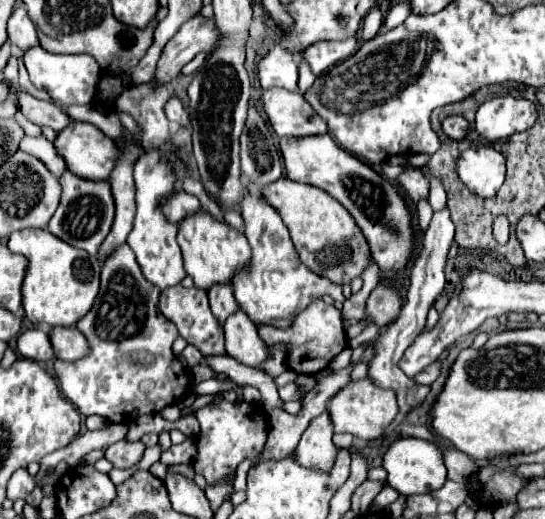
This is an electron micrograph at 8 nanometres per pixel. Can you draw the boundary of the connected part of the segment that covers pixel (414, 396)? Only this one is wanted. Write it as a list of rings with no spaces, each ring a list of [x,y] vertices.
[[[446,207],[446,209],[434,213],[428,229],[424,233],[422,249],[420,249],[420,253],[418,253],[418,257],[416,257],[416,261],[412,265],[410,289],[408,289],[406,303],[404,303],[404,309],[402,309],[400,317],[392,325],[388,325],[386,331],[382,331],[378,335],[378,339],[374,341],[374,357],[372,357],[372,361],[368,361],[368,377],[372,377],[372,381],[378,387],[396,391],[396,395],[398,395],[398,407],[400,407],[400,413],[402,415],[406,415],[410,409],[414,409],[428,395],[428,391],[430,391],[430,387],[418,385],[410,377],[406,377],[398,369],[398,361],[404,355],[406,347],[422,333],[424,323],[426,323],[428,309],[432,307],[432,303],[436,301],[436,297],[442,293],[442,289],[446,285],[444,265],[446,265],[446,255],[448,255],[448,249],[450,249],[452,241],[454,241],[454,223],[452,223],[450,211]]]

